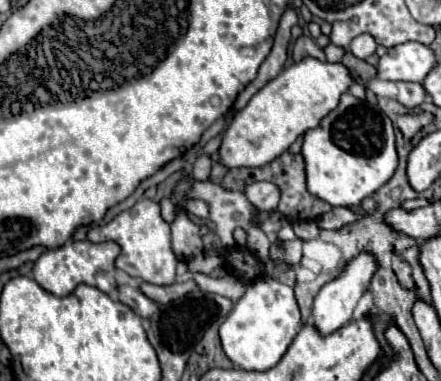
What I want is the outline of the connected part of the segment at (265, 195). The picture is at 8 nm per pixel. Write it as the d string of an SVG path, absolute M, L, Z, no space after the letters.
M251 183L247 189L245 189L245 195L247 199L259 207L259 209L265 209L265 211L271 211L277 207L277 201L279 201L279 189L271 183L271 185L255 185Z

